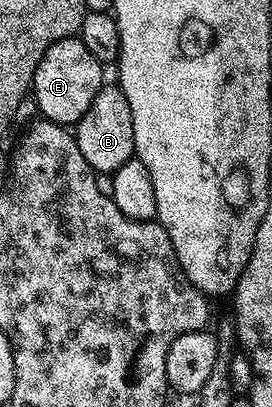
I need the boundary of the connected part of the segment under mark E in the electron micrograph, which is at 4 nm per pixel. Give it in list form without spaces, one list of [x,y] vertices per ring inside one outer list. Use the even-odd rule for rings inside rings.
[[[71,37],[56,41],[40,57],[40,65],[36,65],[34,86],[32,88],[32,103],[38,106],[37,114],[53,123],[76,125],[84,113],[88,113],[88,105],[96,97],[96,93],[104,86],[102,79],[104,65],[88,53],[88,48],[81,39]]]

